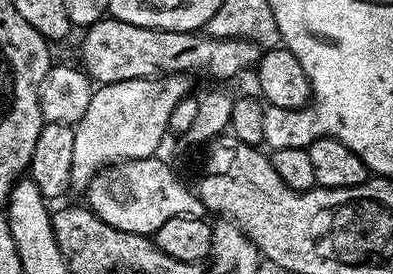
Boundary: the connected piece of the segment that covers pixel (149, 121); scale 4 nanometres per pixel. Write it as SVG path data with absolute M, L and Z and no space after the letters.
M160 75L152 79L133 79L101 84L95 90L84 117L74 127L76 141L72 145L71 188L75 192L78 190L78 193L85 192L94 180L94 176L109 167L111 163L122 163L125 159L149 159L157 156L158 146L170 130L169 117L173 109L181 99L191 94L190 83L192 79L188 75Z

